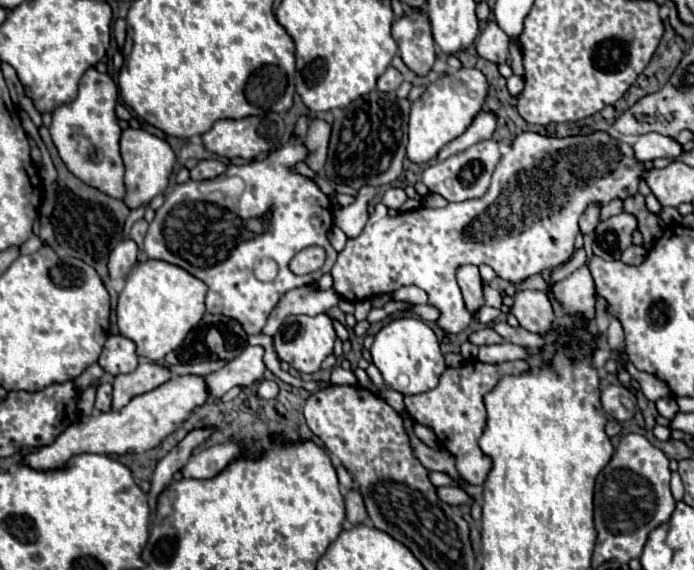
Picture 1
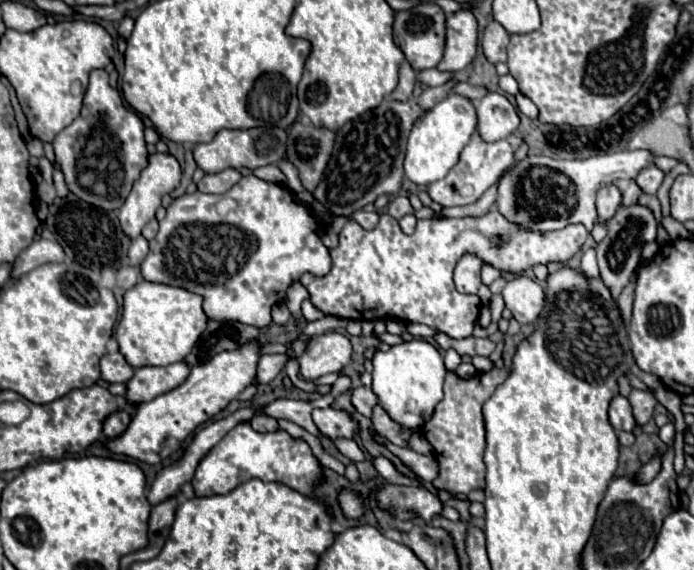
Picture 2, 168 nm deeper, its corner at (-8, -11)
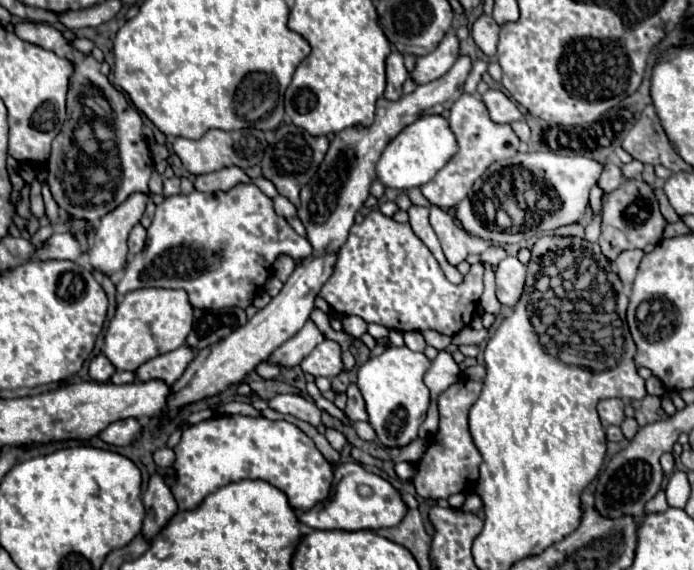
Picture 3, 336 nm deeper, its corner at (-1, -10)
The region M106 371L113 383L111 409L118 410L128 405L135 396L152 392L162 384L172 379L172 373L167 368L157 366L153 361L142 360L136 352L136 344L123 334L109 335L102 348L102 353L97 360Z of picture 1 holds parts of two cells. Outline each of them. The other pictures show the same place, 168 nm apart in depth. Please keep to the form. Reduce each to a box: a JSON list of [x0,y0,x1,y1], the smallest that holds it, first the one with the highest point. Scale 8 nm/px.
[[97,334,142,377],[111,361,172,409]]

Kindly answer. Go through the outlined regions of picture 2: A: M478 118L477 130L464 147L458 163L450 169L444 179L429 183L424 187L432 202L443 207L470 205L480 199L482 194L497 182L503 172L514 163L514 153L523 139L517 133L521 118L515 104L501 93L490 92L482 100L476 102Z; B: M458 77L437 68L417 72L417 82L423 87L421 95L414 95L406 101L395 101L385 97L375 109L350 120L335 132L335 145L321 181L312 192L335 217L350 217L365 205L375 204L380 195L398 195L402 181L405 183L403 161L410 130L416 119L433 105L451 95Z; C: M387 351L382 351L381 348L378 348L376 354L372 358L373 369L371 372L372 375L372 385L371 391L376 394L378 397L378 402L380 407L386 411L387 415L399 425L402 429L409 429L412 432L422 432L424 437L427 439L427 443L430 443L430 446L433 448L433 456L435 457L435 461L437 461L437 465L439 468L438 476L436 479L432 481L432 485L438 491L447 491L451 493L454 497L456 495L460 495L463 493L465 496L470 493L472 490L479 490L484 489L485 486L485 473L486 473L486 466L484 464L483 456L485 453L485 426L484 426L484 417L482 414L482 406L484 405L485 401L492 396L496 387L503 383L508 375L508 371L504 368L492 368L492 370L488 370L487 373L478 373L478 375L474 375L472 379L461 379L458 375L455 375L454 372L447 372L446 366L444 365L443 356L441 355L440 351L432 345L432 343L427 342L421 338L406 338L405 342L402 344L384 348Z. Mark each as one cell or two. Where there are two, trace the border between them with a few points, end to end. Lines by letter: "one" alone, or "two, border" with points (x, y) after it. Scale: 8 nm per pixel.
A: two, border (477, 129), (478, 133), (488, 141), (504, 138), (512, 132), (516, 133)
B: two, border (453, 75), (441, 84), (425, 85), (423, 87)
C: two, border (447, 372), (442, 384), (442, 397), (435, 405), (433, 412), (420, 431)

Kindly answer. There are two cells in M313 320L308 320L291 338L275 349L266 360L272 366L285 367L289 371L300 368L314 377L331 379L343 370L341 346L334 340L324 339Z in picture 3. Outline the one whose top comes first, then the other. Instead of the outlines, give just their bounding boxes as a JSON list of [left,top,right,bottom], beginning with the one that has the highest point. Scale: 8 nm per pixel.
[[266,319,324,371],[299,339,344,379]]

